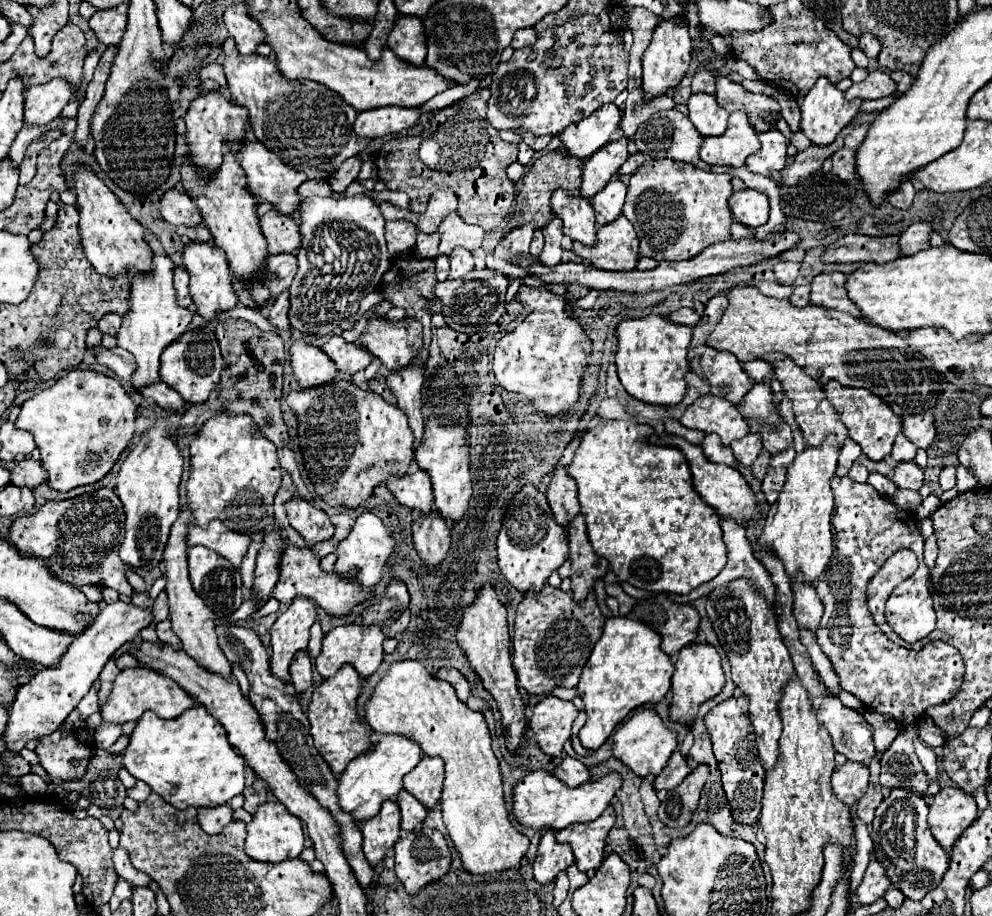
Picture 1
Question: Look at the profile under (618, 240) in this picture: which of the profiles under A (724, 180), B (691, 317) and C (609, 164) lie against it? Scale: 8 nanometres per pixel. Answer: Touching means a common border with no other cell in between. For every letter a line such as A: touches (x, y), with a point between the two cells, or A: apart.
A: touches (634, 231)
B: apart
C: apart

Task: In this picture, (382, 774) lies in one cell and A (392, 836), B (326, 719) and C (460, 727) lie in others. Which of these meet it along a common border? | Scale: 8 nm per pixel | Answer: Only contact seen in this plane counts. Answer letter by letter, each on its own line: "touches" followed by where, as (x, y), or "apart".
A: touches (379, 811)
B: touches (354, 758)
C: touches (408, 739)

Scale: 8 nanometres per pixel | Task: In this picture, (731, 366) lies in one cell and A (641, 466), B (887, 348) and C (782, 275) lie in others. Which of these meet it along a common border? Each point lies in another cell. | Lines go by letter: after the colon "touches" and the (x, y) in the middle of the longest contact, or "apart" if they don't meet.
A: apart
B: touches (725, 352)
C: apart

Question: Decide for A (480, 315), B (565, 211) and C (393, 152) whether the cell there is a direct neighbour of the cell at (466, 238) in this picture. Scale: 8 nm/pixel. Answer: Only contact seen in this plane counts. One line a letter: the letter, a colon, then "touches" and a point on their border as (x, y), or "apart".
A: apart
B: apart
C: touches (470, 223)

